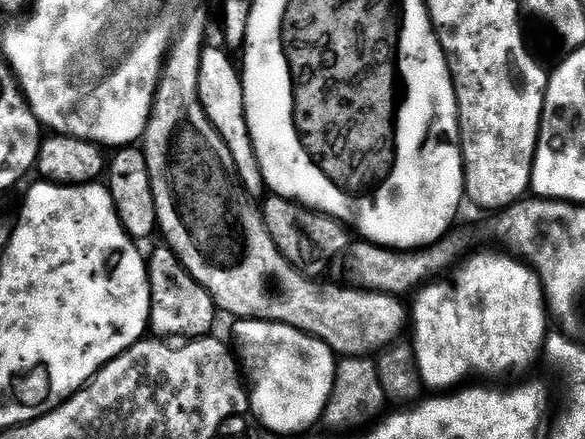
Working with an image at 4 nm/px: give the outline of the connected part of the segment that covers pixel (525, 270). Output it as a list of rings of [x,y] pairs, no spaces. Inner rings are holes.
[[[500,255],[468,257],[454,271],[456,274],[452,282],[436,281],[414,295],[413,345],[424,387],[431,389],[432,386],[435,389],[432,391],[447,392],[463,384],[458,382],[465,381],[470,374],[507,374],[510,370],[527,370],[538,360],[539,354],[541,358],[549,334],[549,311],[543,297],[543,285],[529,266],[514,257]]]

